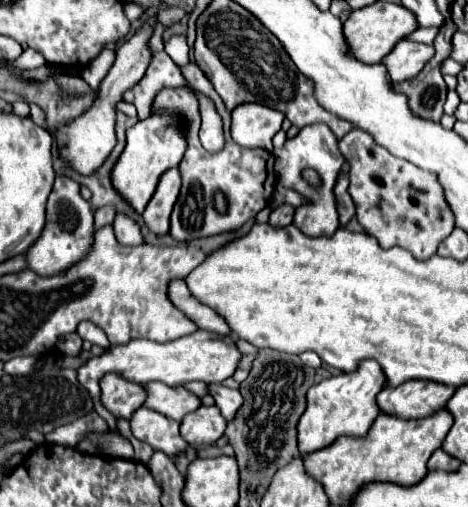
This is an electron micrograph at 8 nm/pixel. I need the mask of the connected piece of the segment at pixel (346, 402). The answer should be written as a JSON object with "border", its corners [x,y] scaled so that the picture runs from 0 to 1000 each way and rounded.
{"border":[[[778,710],[756,734],[688,750],[658,773],[658,805],[637,832],[641,892],[671,892],[705,880],[722,860],[778,860],[812,817],[803,777],[825,761],[825,742],[803,710]]]}

